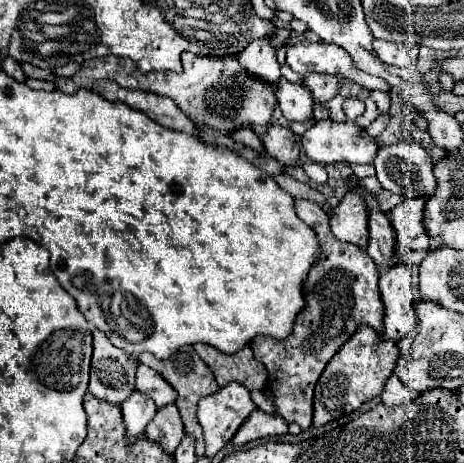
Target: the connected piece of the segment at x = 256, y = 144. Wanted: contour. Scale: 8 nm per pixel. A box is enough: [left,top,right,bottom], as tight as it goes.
[231,127,263,151]

